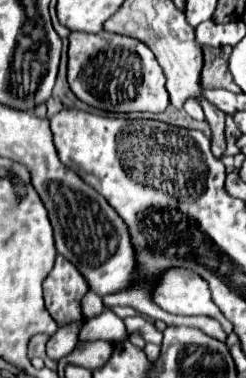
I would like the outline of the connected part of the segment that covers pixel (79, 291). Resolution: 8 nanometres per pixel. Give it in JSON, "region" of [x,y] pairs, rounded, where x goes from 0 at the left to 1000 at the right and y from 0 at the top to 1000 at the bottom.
{"region":[[[232,675],[224,701],[175,743],[183,812],[232,860],[329,849],[329,786],[362,770],[337,728],[264,680]]]}

